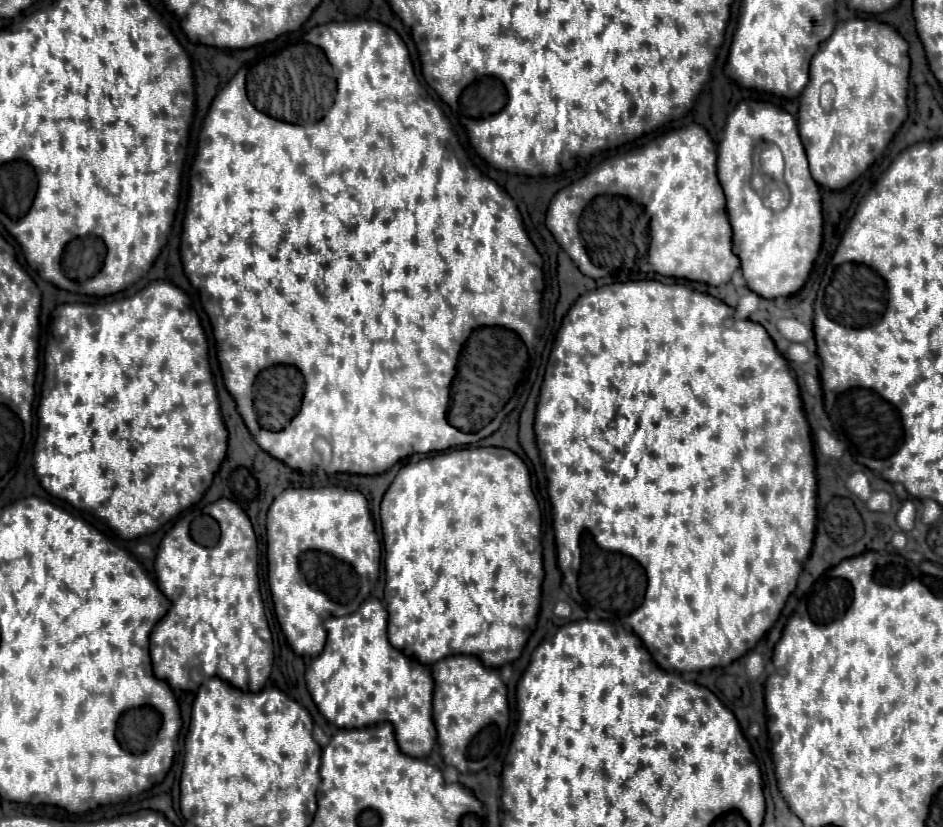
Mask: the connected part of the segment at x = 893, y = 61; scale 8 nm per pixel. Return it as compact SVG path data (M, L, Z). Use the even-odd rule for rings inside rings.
M853 18L821 42L811 58L811 76L801 94L799 134L817 184L841 190L857 180L885 150L907 120L909 44L889 24Z

